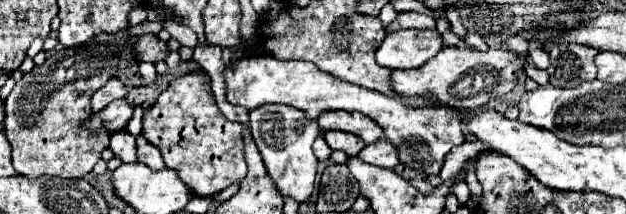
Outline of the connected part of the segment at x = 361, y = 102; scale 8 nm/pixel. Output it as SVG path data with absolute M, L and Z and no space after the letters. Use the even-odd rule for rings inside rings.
M247 55L235 67L225 69L225 83L227 101L247 109L265 103L281 103L301 109L309 119L317 119L323 111L359 111L383 129L383 135L397 147L401 163L419 169L425 175L439 175L445 155L465 141L461 121L449 117L443 109L413 109L401 105L401 101L393 101L379 91L363 89L339 77L331 77L331 73L323 73L311 61L281 61L271 55Z

